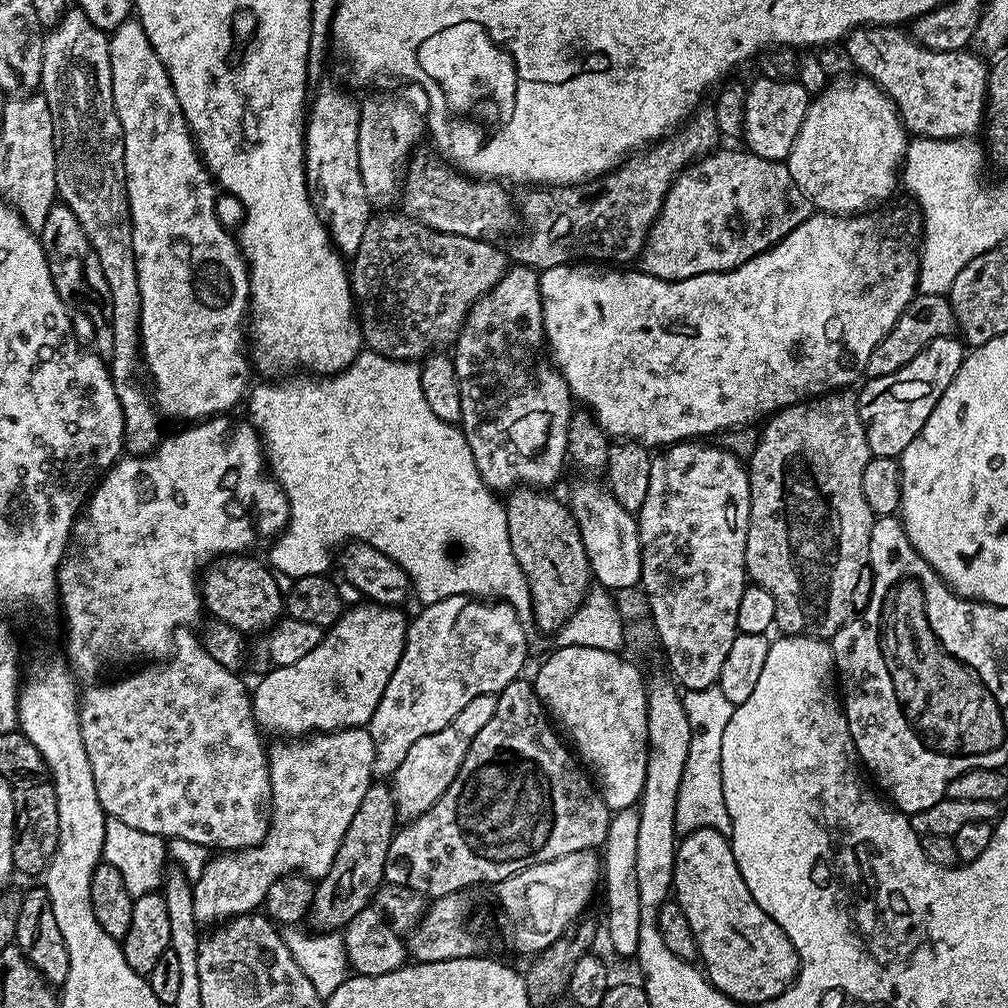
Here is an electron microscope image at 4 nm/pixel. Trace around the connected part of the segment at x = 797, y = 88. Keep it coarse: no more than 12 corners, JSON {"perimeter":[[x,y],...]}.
{"perimeter":[[758,78],[744,97],[742,140],[787,161],[810,95],[799,80]]}

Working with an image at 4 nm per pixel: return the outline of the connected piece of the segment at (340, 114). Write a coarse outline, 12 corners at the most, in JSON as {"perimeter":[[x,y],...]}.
{"perimeter":[[313,95],[304,133],[312,203],[345,257],[373,215],[358,170],[360,104]]}

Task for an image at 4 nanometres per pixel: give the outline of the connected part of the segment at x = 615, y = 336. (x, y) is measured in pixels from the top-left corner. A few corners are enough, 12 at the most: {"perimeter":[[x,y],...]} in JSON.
{"perimeter":[[915,207],[817,211],[729,272],[543,269],[609,437],[847,389],[918,295]]}

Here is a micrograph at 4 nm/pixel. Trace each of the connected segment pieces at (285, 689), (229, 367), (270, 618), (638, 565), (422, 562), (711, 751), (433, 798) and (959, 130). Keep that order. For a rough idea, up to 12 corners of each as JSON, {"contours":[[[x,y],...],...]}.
{"contours":[[[345,607],[322,642],[263,673],[265,733],[372,720],[404,653],[399,607]],[[140,21],[108,37],[159,415],[249,391],[248,263]],[[252,554],[209,563],[209,617],[263,634],[285,615],[277,573]],[[584,478],[572,517],[595,583],[640,584],[637,517]],[[415,363],[246,396],[295,582],[368,544],[532,620],[504,504]],[[719,686],[683,693],[692,741],[676,831],[731,833],[722,734],[733,704]],[[473,698],[451,726],[410,746],[390,778],[411,822],[454,782],[470,742],[494,718]],[[862,24],[853,69],[890,99],[913,137],[972,138],[988,70],[972,50],[930,50]]]}

